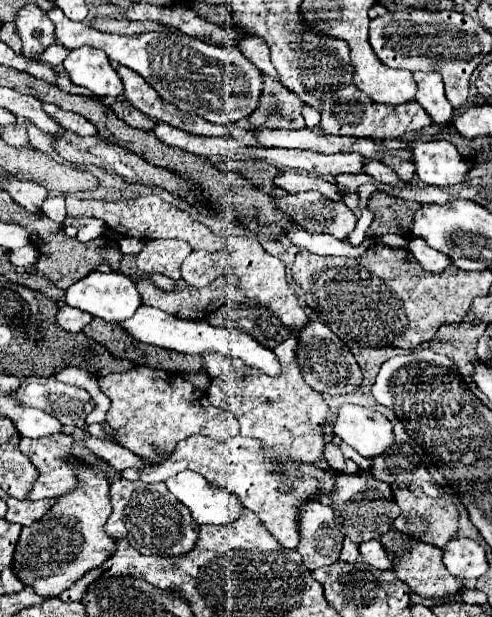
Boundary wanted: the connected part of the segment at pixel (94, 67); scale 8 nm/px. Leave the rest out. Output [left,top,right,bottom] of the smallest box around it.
[63,47,123,97]

